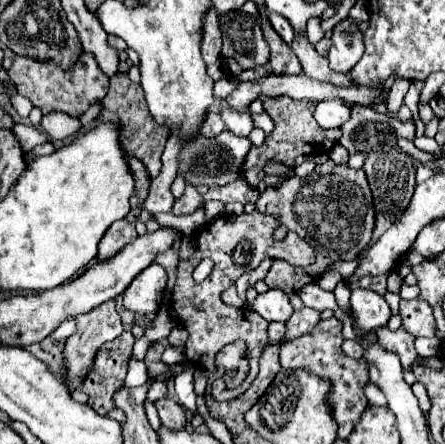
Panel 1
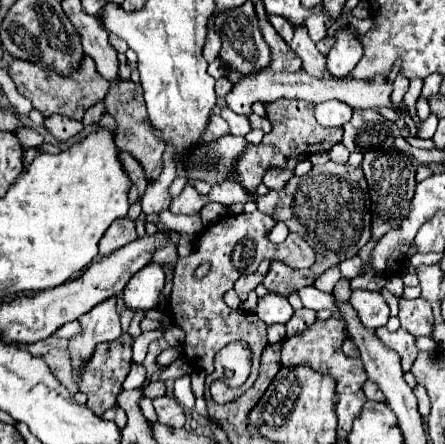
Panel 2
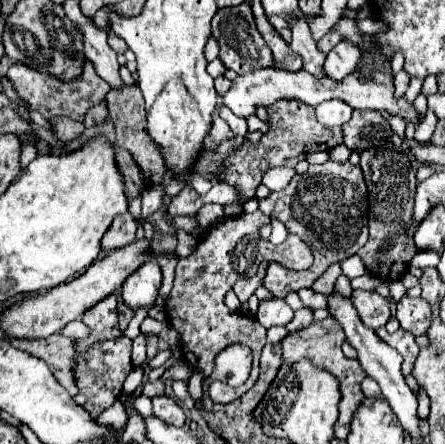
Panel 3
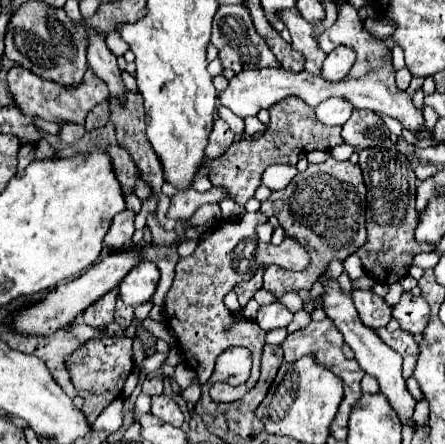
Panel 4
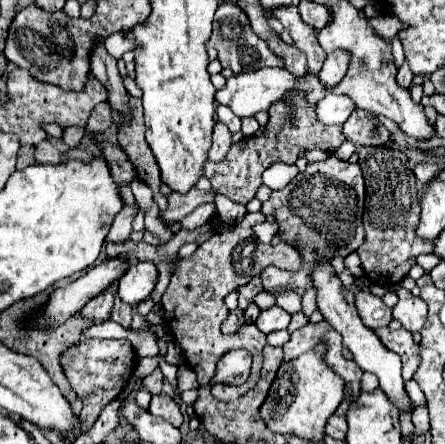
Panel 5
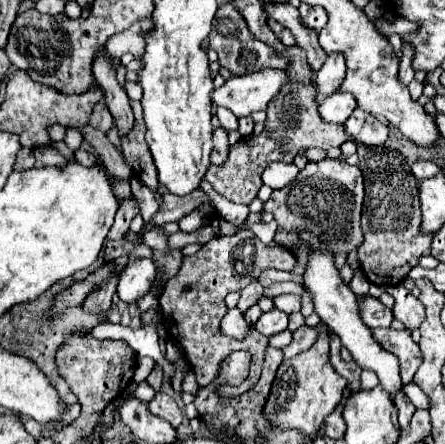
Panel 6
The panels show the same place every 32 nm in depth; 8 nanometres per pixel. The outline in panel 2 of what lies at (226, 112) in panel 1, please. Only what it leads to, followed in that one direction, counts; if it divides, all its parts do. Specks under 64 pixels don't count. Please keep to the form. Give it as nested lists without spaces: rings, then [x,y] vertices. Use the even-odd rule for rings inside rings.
[[[224,106],[224,108],[220,110],[220,116],[228,122],[228,126],[230,126],[230,132],[232,132],[232,134],[236,134],[236,136],[246,136],[246,134],[250,132],[248,118],[234,114],[230,108],[226,108],[226,106]]]

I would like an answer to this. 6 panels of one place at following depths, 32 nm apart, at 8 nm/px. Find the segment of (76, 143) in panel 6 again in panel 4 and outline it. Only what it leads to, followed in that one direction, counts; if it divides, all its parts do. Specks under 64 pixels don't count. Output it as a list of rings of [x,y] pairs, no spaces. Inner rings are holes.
[[[60,124],[60,128],[62,128],[62,132],[60,132],[60,138],[62,138],[62,142],[66,142],[68,146],[70,144],[74,144],[76,140],[80,140],[82,136],[84,136],[84,126],[78,126],[78,124]]]

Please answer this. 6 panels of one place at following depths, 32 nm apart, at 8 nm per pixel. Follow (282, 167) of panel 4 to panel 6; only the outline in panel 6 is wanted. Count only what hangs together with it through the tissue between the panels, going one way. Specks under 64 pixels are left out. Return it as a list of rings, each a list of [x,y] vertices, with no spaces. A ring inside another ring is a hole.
[[[270,162],[268,168],[262,174],[262,180],[264,180],[266,186],[270,186],[272,190],[276,190],[276,188],[284,188],[296,174],[298,174],[298,168],[294,164]]]

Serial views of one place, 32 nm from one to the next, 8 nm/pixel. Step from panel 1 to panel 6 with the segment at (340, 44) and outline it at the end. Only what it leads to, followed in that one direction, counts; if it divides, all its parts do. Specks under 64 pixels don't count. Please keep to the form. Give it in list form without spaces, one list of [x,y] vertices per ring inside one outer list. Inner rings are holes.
[[[330,54],[324,66],[314,74],[314,82],[318,92],[328,98],[340,90],[340,84],[346,74],[346,60],[342,54]]]

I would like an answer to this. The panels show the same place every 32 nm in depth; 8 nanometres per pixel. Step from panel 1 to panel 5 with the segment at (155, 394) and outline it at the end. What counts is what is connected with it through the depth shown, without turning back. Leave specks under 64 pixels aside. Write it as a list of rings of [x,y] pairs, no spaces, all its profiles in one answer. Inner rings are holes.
[[[156,368],[150,376],[146,376],[142,380],[142,384],[152,392],[152,394],[160,394],[162,392],[162,370]]]

